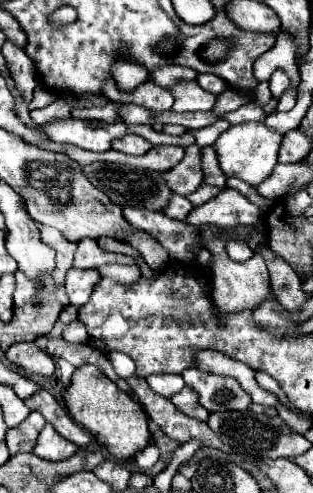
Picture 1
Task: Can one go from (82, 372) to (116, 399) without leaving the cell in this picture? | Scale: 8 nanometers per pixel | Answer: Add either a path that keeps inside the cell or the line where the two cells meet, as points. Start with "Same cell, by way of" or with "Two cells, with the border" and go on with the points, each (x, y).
Same cell, by way of (94, 399)

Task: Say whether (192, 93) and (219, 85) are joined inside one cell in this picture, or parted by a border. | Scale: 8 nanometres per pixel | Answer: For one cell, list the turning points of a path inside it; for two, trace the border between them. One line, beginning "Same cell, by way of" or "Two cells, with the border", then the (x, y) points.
Two cells, with the border (196, 80), (199, 83), (199, 86), (202, 86), (205, 90), (208, 90), (209, 92), (218, 95)

